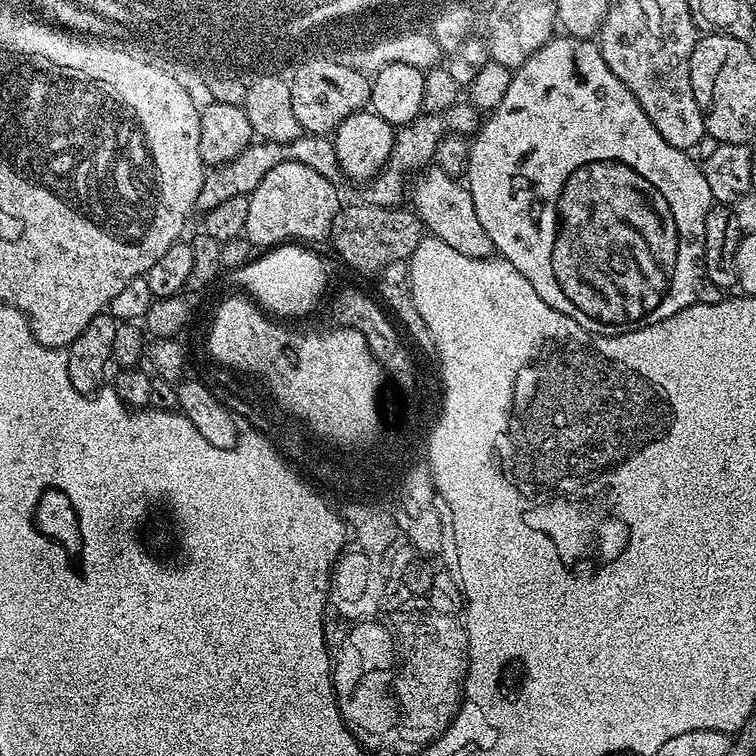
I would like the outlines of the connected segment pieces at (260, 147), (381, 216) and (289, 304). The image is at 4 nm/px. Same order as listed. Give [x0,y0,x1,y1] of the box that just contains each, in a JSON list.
[[195,134,342,214],[330,202,426,274],[228,242,328,320]]

